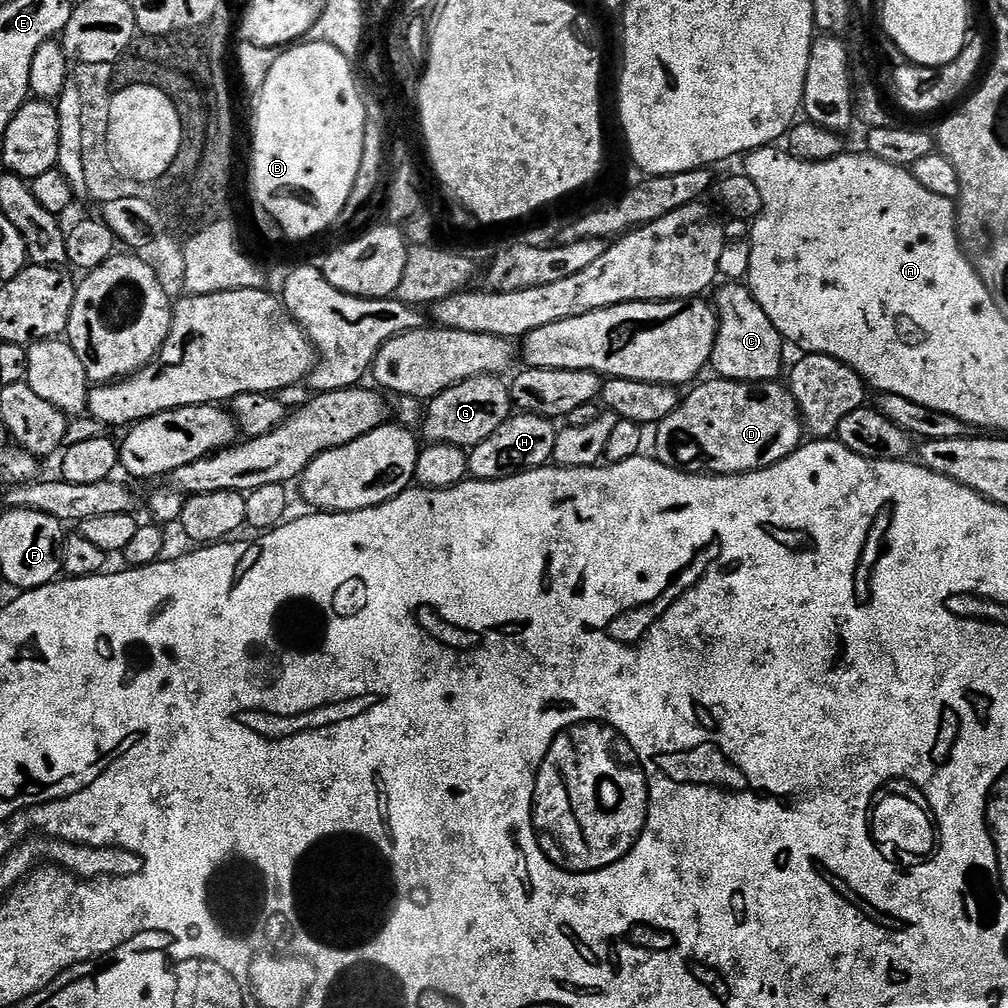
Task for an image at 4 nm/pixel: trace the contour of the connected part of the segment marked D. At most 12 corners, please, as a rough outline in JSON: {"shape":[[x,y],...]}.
{"shape":[[697,383],[655,429],[655,459],[735,476],[806,429],[783,383]]}

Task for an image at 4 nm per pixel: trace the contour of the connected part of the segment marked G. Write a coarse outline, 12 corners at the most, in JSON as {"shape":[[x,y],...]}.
{"shape":[[499,375],[433,396],[423,439],[471,450],[514,412]]}

